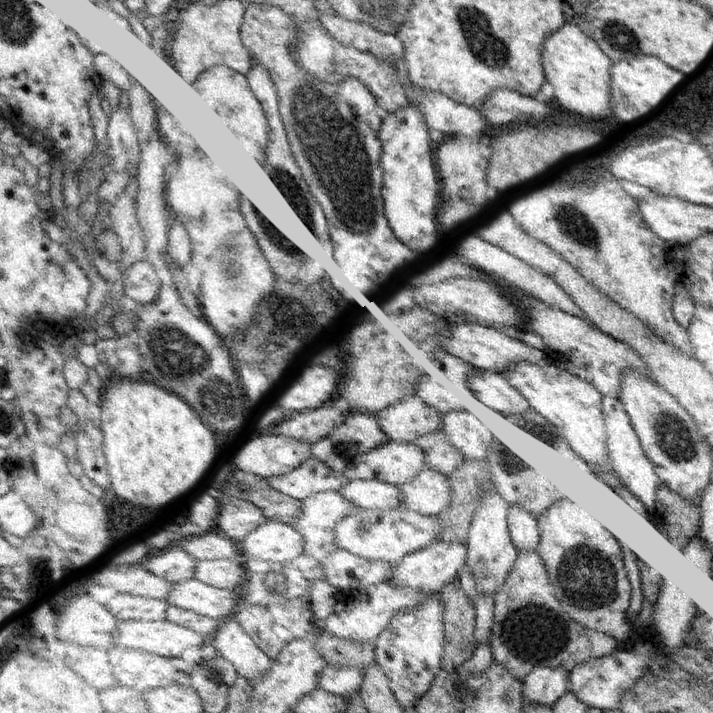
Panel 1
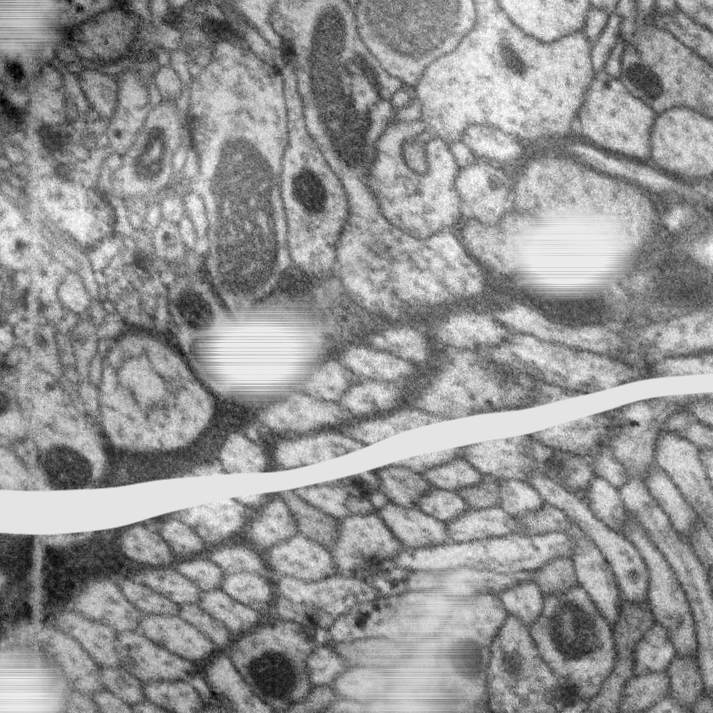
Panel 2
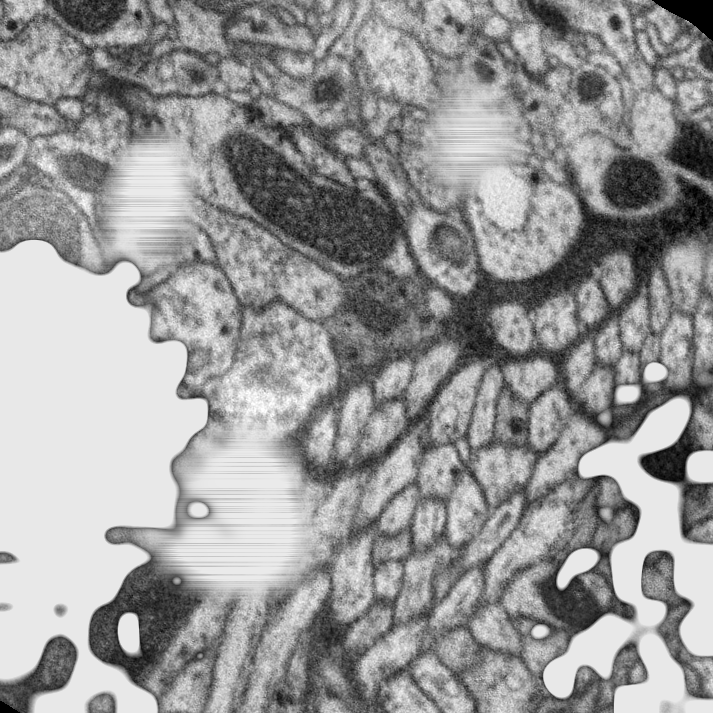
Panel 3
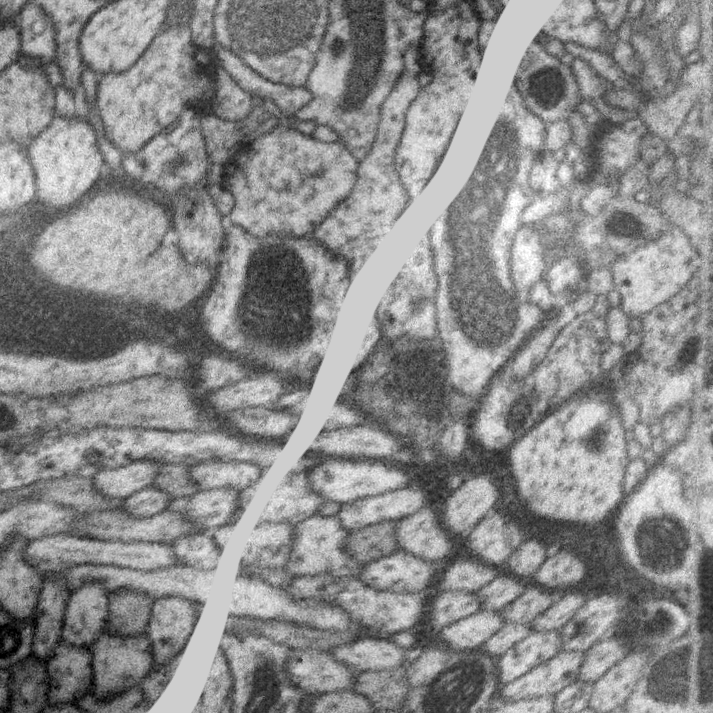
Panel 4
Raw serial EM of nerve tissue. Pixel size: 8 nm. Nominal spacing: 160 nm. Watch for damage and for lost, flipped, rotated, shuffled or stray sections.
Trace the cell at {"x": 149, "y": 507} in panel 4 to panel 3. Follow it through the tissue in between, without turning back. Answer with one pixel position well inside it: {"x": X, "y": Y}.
{"x": 389, "y": 576}

